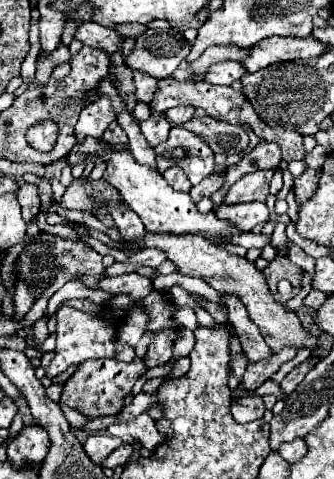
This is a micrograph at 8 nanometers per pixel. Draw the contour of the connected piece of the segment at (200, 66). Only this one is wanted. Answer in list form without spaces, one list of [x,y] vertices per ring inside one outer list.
[[[210,47],[208,51],[204,51],[204,55],[200,59],[196,59],[194,63],[188,65],[190,71],[206,71],[210,65],[220,63],[220,61],[228,61],[228,59],[242,59],[244,55],[248,55],[250,49],[236,49],[236,47]]]

